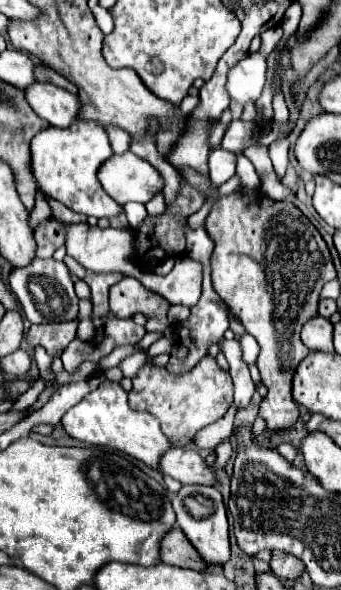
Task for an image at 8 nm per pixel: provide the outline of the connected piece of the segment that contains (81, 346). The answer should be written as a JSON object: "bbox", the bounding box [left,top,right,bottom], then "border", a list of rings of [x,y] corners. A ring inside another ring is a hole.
{"bbox":[61,256,145,372],"border":[[[65,256],[63,260],[67,264],[67,268],[79,278],[83,280],[89,288],[91,288],[91,302],[93,302],[93,312],[91,312],[91,320],[93,320],[93,326],[95,326],[95,336],[91,340],[81,340],[81,338],[75,338],[69,348],[61,354],[61,360],[63,360],[63,366],[67,372],[77,372],[77,368],[83,364],[83,362],[99,362],[103,356],[107,356],[109,352],[113,352],[115,346],[121,346],[121,344],[137,344],[143,336],[145,336],[145,328],[143,326],[137,326],[131,318],[117,318],[109,312],[109,304],[107,304],[107,294],[109,294],[109,288],[113,284],[117,284],[123,274],[119,272],[111,272],[111,274],[95,274],[95,272],[89,272],[85,268],[81,268],[81,264],[77,264],[71,256]]]}

